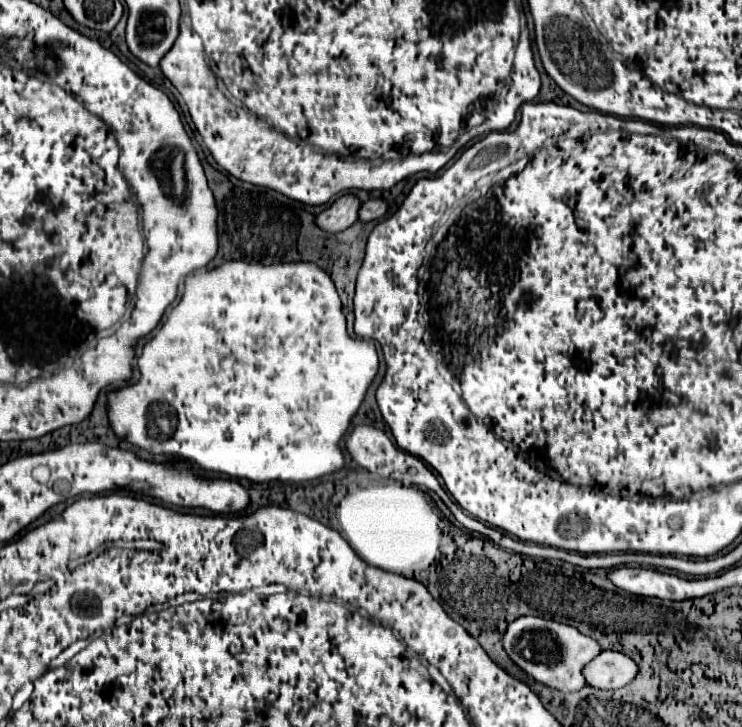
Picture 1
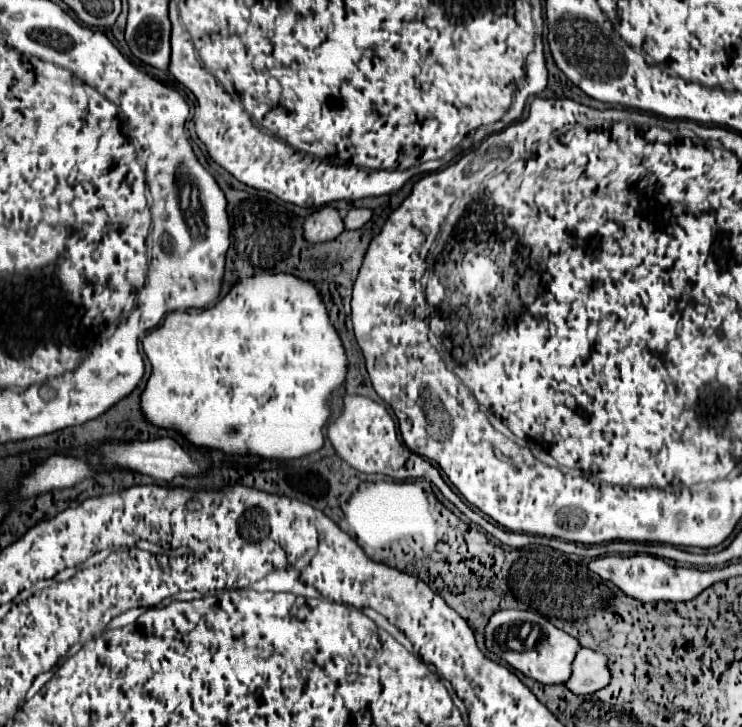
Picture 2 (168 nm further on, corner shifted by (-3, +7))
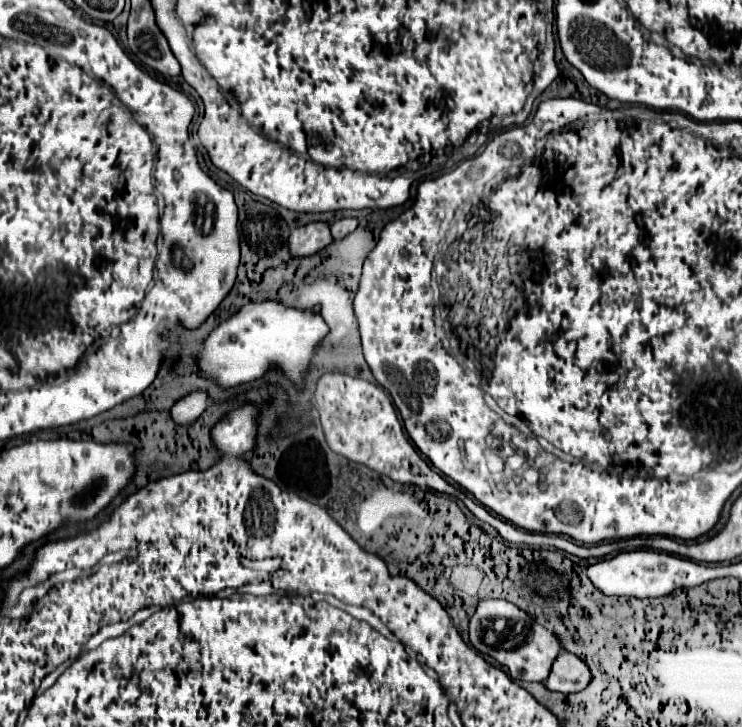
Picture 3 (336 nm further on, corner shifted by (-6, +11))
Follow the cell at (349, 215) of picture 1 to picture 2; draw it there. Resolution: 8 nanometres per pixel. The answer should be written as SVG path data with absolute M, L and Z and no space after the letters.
M334 208L316 210L304 220L304 240L308 240L310 244L334 240L342 232L344 232L344 224L338 210Z

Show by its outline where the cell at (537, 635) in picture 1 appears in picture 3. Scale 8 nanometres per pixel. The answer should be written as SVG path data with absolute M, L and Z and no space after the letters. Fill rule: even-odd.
M483 600L477 606L477 612L471 616L469 640L473 648L481 654L493 656L501 666L507 668L509 676L525 682L543 682L549 678L555 658L563 652L561 640L557 634L535 622L527 612L517 608L507 600ZM503 620L503 628L497 630L497 622Z

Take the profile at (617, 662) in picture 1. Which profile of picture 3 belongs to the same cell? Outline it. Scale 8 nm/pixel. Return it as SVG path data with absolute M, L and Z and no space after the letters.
M561 652L561 656L557 656L557 660L553 662L553 672L545 682L549 690L565 694L581 692L589 684L591 684L591 670L587 662L571 652Z

